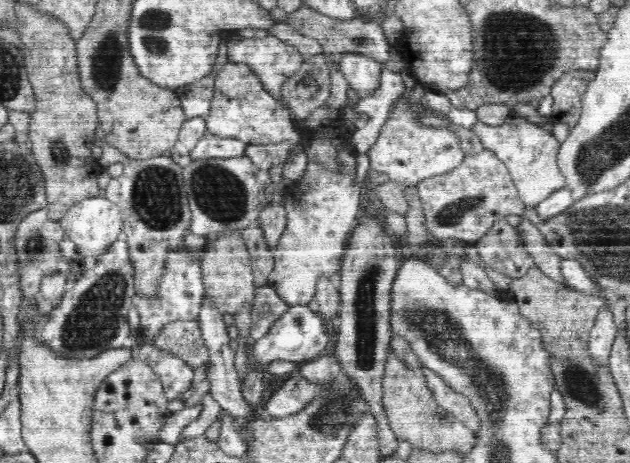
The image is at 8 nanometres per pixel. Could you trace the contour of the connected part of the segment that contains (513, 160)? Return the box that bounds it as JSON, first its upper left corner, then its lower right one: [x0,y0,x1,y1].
[470,114,566,208]

